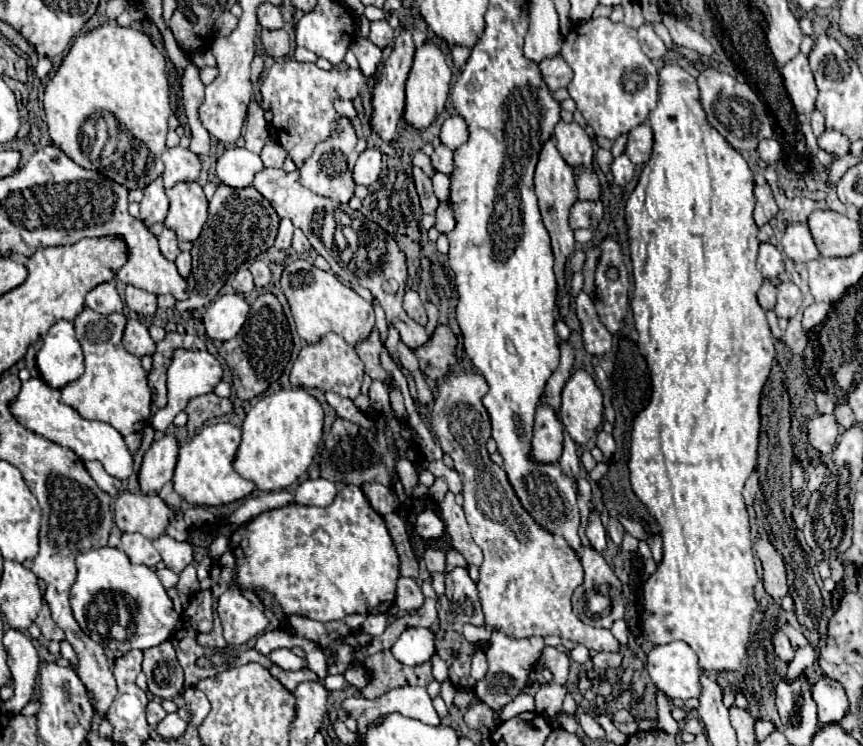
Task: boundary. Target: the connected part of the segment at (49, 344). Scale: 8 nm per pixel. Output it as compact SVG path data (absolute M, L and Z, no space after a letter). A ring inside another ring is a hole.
M58 320L48 334L36 356L40 378L50 388L64 388L78 380L84 372L84 354L74 336L74 324L70 320Z

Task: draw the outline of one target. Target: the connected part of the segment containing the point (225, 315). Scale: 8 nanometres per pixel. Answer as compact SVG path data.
M240 294L220 296L218 300L214 300L208 306L208 310L202 316L206 334L212 340L220 340L220 342L234 338L240 332L242 324L246 322L248 310L250 310L250 306L246 304L244 296L240 296Z

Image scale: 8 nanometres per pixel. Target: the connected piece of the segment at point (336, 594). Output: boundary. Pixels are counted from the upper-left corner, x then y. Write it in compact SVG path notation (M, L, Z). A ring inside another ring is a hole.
M348 484L344 486L334 502L326 508L316 508L316 506L302 506L302 504L286 504L278 510L270 510L270 512L262 512L258 514L256 518L252 518L248 524L240 526L232 538L230 538L230 550L234 552L236 556L236 580L234 580L234 590L252 590L252 592L270 592L276 602L282 606L284 614L286 616L292 616L292 614L298 614L298 616L306 616L310 620L318 620L318 622L332 622L332 620L342 620L344 616L348 614L372 614L372 612L380 612L382 606L384 606L384 614L394 606L394 596L396 596L396 580L400 578L398 574L398 554L396 554L396 548L394 548L394 542L390 540L390 532L386 528L386 522L384 518L370 506L370 502L366 500L364 492L360 486L354 486L354 484Z

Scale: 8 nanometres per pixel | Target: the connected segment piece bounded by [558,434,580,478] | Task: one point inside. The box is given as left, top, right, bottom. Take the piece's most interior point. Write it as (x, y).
(569, 460)

